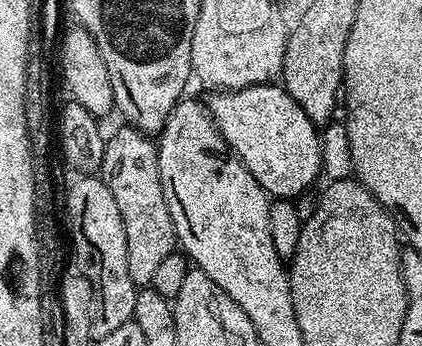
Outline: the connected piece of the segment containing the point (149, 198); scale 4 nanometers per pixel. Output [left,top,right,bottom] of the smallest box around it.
[99,127,177,286]

